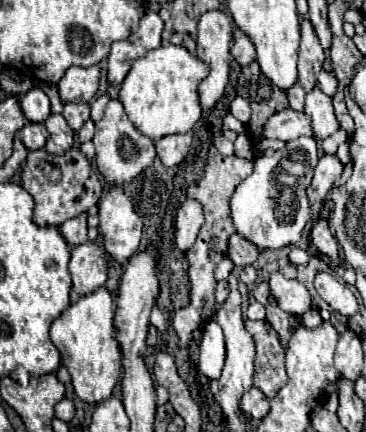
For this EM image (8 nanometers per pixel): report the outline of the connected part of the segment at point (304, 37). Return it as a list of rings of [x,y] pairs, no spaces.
[[[301,18],[301,44],[299,44],[297,68],[299,68],[299,82],[307,92],[315,86],[317,74],[323,68],[323,60],[325,54],[313,30],[313,24],[309,22],[309,18]]]

